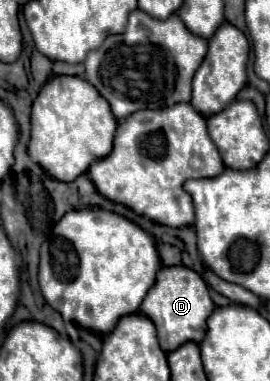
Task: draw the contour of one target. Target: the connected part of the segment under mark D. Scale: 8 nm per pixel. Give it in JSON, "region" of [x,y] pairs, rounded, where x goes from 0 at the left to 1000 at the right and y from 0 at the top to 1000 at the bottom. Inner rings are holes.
{"region":[[[607,698],[578,724],[578,745],[548,761],[519,819],[548,829],[578,866],[607,924],[637,924],[681,898],[748,898],[763,877],[763,835],[785,824],[793,793],[748,724],[689,698]]]}

